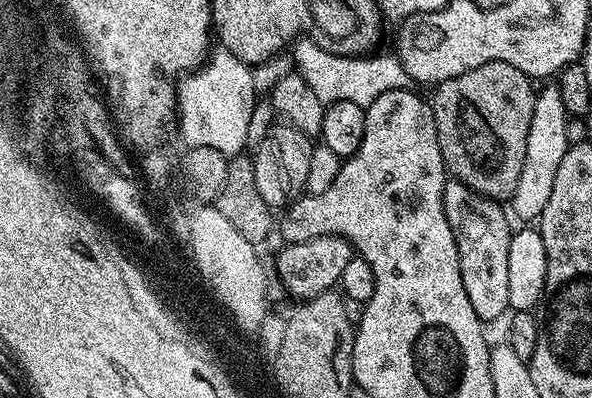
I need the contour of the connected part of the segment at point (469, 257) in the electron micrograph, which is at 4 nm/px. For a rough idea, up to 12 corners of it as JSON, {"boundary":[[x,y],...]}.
{"boundary":[[446,180],[463,287],[482,323],[506,316],[510,218]]}

